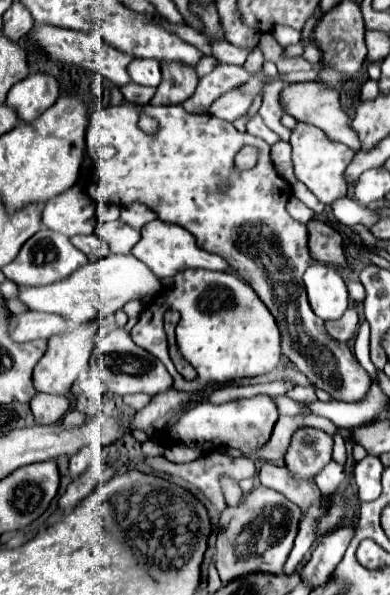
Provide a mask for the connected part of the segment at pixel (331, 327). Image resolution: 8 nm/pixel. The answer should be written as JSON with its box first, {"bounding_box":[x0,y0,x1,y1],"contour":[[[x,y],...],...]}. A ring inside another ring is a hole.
{"bounding_box":[325,309,359,343],"contour":[[[347,309],[347,313],[343,313],[343,317],[339,321],[327,321],[325,329],[333,339],[347,343],[353,337],[355,329],[357,329],[357,321],[359,321],[357,319],[357,311],[355,309]]]}

